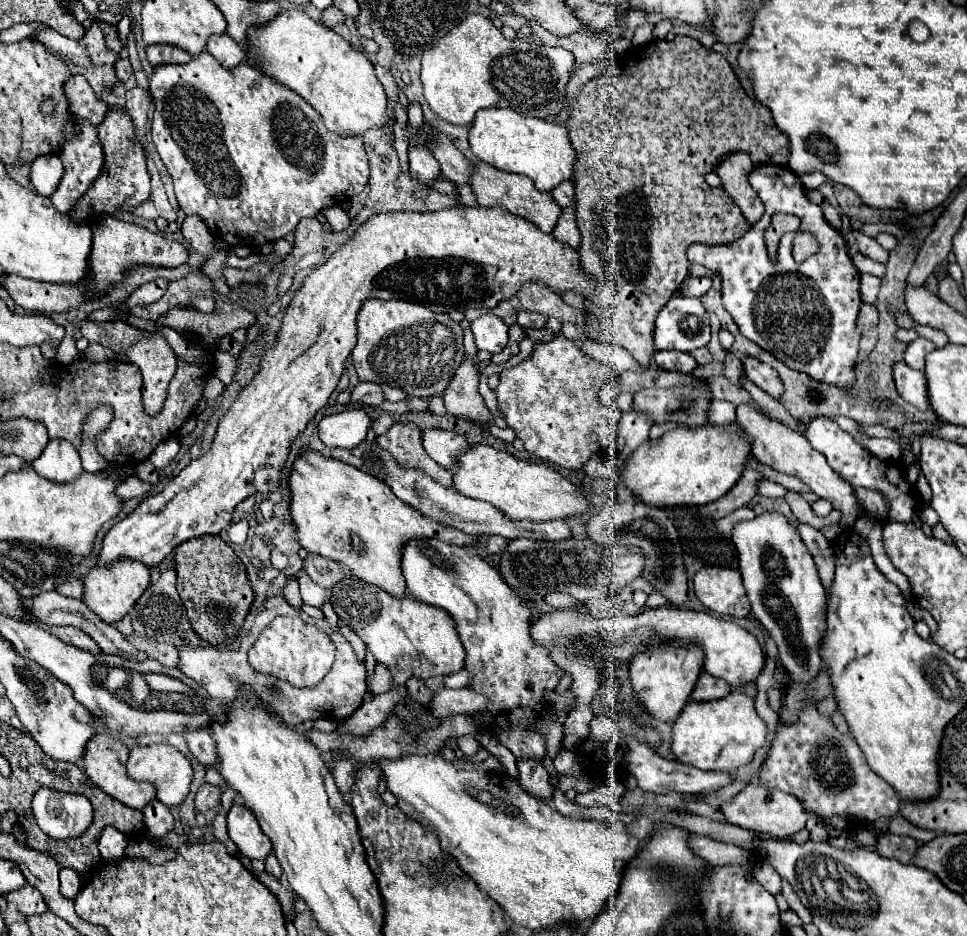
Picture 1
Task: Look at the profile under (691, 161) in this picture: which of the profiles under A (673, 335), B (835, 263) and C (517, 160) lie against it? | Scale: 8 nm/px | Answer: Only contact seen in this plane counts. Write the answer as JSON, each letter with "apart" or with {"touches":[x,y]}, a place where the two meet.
{"A":{"touches":[655,318]},"B":{"touches":[713,244]},"C":{"touches":[574,151]}}

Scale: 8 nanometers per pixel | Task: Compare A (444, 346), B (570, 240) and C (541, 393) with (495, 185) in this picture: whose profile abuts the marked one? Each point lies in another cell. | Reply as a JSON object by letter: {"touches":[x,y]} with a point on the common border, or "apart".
{"A":"apart","B":{"touches":[557,220]},"C":"apart"}

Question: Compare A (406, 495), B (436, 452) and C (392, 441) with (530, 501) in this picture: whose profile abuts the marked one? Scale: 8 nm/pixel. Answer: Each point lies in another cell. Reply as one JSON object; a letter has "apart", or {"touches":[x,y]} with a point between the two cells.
{"A":{"touches":[503,512]},"B":{"touches":[456,455]},"C":{"touches":[451,478]}}

